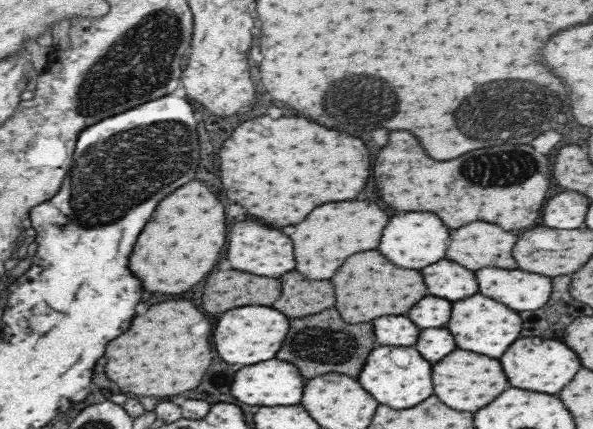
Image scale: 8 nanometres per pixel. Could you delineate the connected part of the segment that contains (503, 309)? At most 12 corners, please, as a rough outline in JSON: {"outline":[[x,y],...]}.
{"outline":[[477,293],[453,303],[459,349],[499,359],[519,337],[517,311]]}

